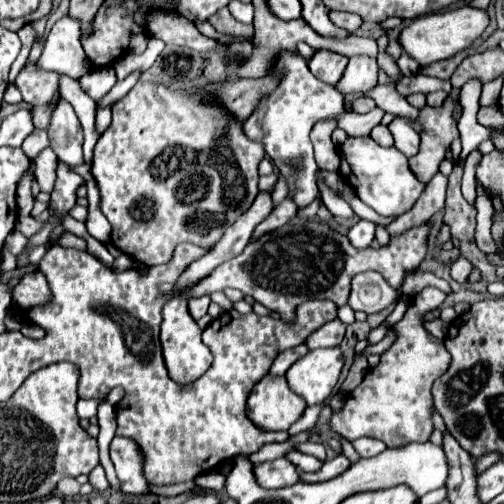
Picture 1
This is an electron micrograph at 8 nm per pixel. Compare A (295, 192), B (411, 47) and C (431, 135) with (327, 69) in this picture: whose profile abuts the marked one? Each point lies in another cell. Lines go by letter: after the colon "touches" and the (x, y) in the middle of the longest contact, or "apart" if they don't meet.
A: touches (317, 77)
B: apart
C: apart

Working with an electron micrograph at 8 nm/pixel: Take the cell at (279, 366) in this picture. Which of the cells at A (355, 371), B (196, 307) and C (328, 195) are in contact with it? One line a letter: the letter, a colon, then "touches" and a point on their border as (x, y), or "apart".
A: apart
B: apart
C: apart

